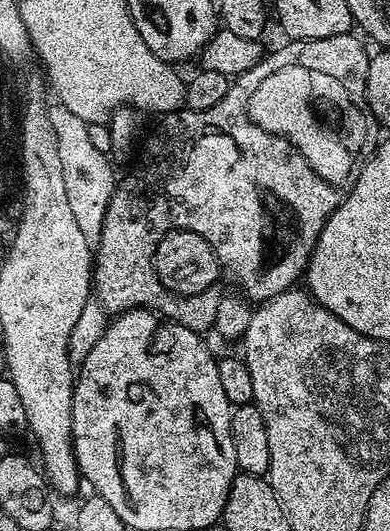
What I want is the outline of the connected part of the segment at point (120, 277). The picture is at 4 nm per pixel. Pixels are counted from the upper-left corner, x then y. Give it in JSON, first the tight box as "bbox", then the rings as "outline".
{"bbox":[92,33,371,332],"outline":[[[347,33],[283,42],[283,47],[276,48],[271,55],[270,52],[263,54],[251,71],[237,76],[220,105],[203,111],[176,110],[161,116],[159,123],[162,124],[143,141],[134,168],[117,180],[108,201],[102,236],[98,238],[92,259],[92,295],[106,311],[121,313],[145,309],[193,331],[209,332],[214,325],[219,292],[178,295],[177,291],[178,282],[190,283],[194,279],[194,255],[190,252],[194,239],[203,239],[218,254],[224,270],[230,271],[233,267],[238,270],[239,277],[246,282],[245,294],[251,300],[276,297],[291,290],[297,284],[294,282],[305,276],[326,219],[342,204],[343,192],[335,184],[321,179],[287,139],[268,133],[252,122],[246,106],[264,77],[272,77],[272,73],[292,65],[325,71],[335,81],[358,79],[359,84],[366,84],[371,52],[366,51],[361,43],[363,40],[355,35]]]}

